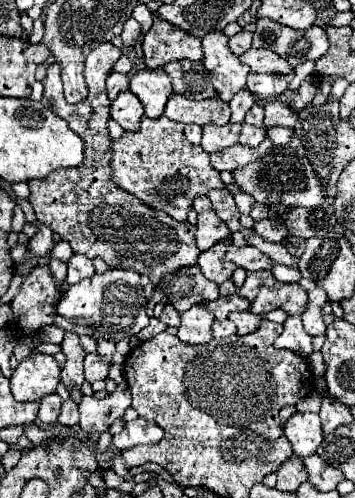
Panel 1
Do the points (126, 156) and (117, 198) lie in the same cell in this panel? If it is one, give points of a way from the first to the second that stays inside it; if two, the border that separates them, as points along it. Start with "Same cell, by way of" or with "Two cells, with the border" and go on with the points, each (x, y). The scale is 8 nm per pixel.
Two cells, with the border (113, 139), (112, 181), (119, 185), (120, 189), (125, 189), (134, 197), (140, 199), (144, 205), (148, 205), (152, 209), (165, 211), (169, 215)

